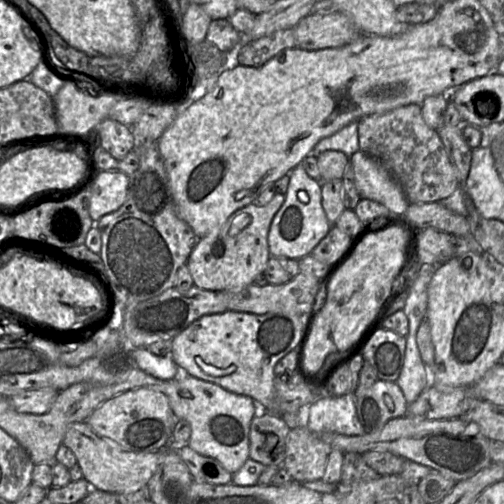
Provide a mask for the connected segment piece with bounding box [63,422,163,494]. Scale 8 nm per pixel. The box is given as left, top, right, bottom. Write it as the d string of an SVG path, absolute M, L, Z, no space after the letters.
M86 422L69 425L63 444L75 455L82 470L83 478L91 489L121 494L145 489L149 480L163 462L163 450L132 452L120 448L114 442L98 436Z

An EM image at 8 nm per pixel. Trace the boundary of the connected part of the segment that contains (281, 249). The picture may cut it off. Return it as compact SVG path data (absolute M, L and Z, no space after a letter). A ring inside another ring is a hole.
M302 165L290 171L290 180L285 201L273 217L268 233L268 246L271 256L299 260L309 255L316 245L328 234L332 225L322 206L322 181L311 178ZM300 190L307 192L309 201L302 203L297 197Z

